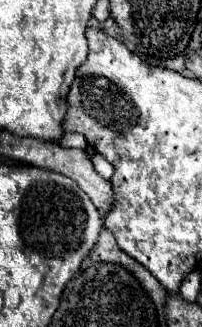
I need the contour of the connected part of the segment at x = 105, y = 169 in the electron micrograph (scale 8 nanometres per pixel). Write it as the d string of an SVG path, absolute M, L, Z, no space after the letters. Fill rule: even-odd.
M87 148L87 154L95 160L93 164L95 164L95 168L97 168L97 172L101 174L101 176L105 176L105 179L110 180L114 173L114 167L112 164L109 164L97 150L93 150L93 148Z

